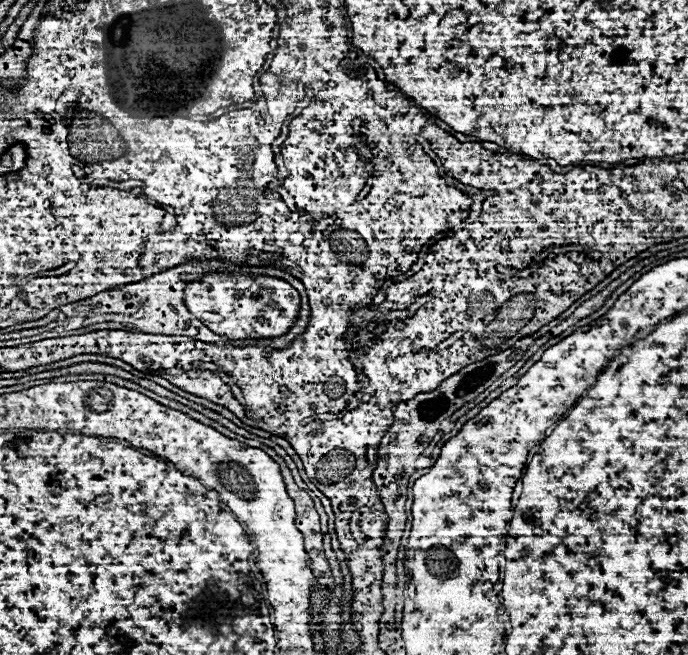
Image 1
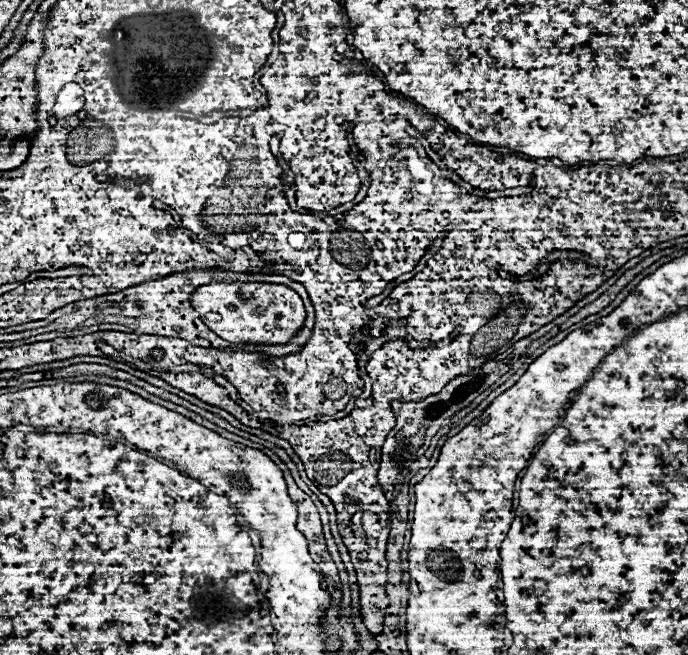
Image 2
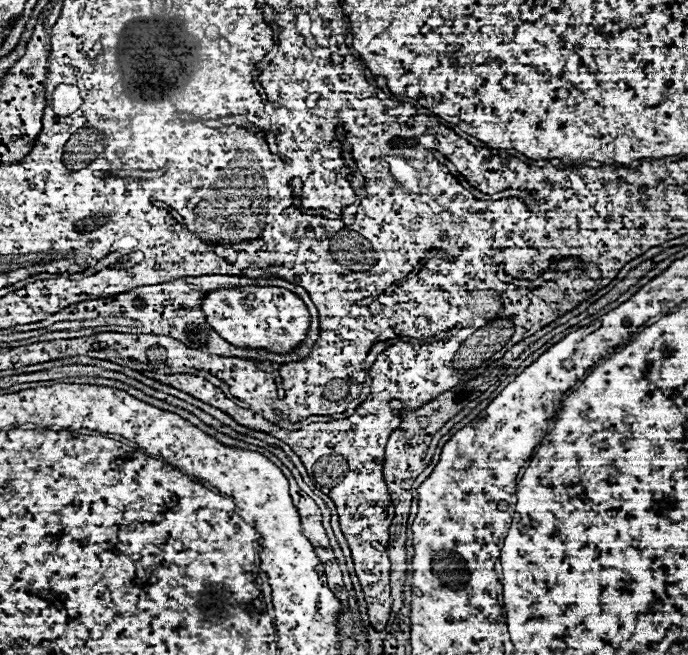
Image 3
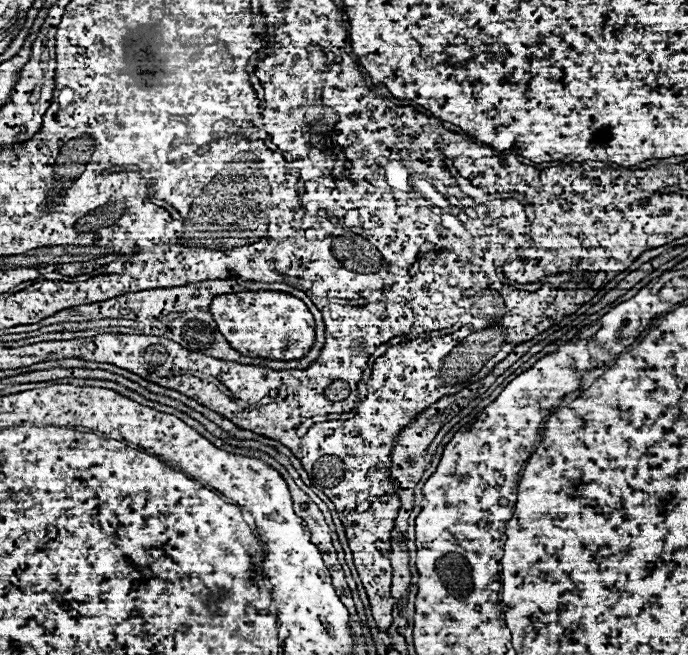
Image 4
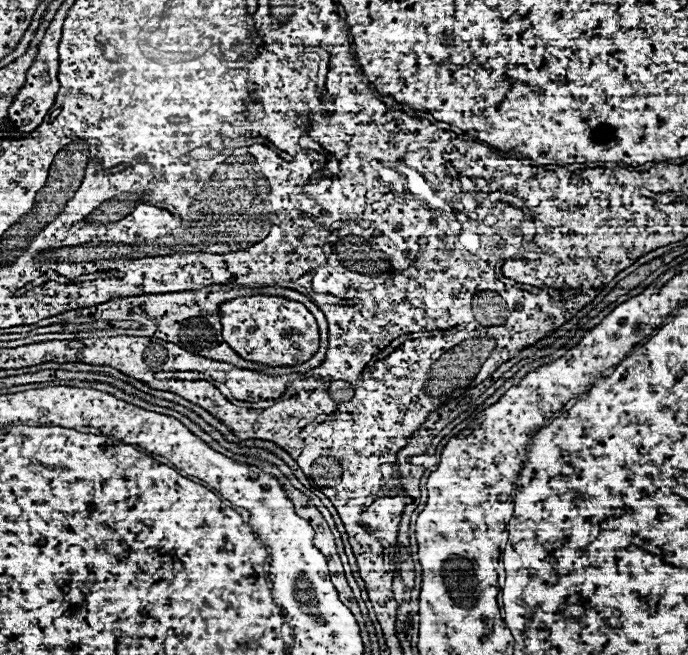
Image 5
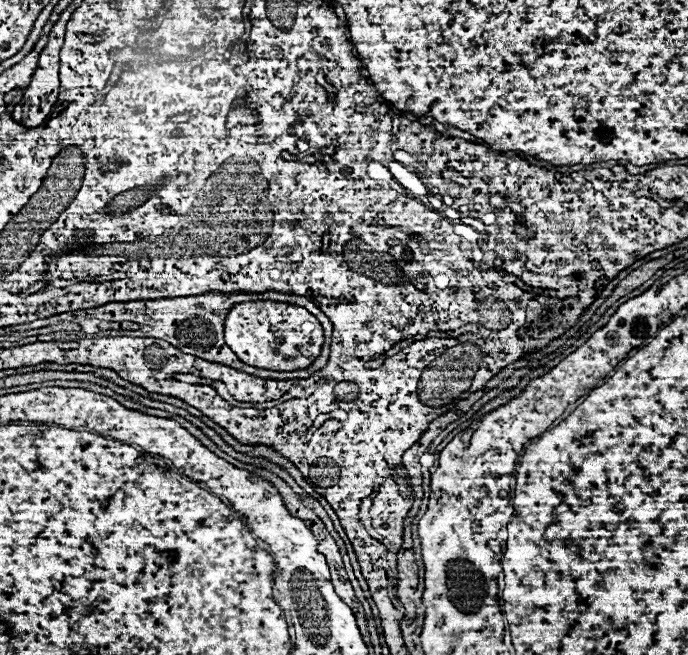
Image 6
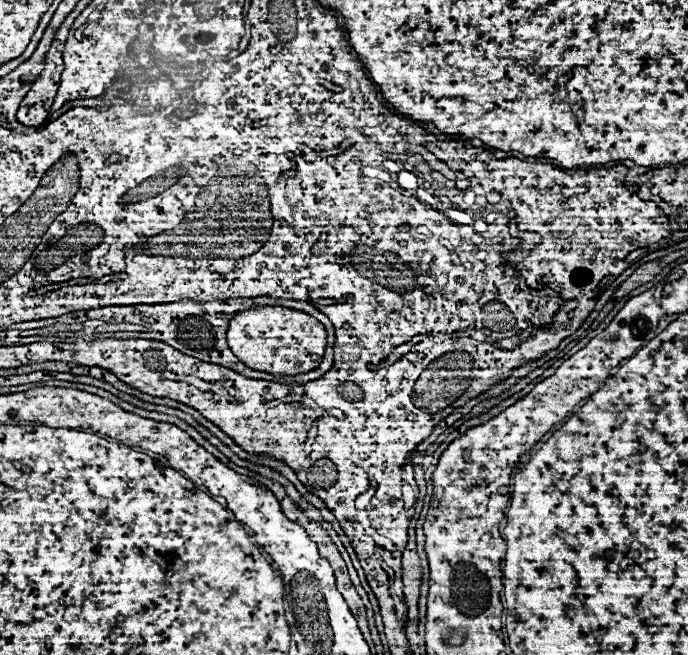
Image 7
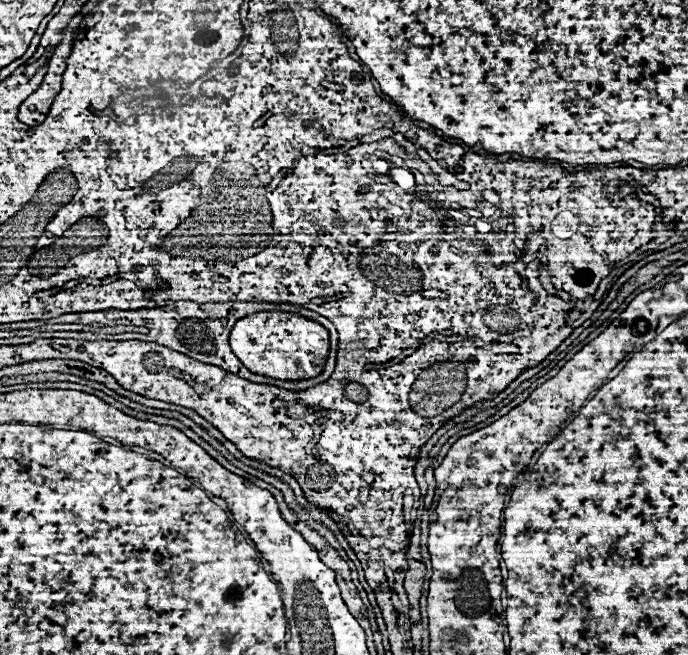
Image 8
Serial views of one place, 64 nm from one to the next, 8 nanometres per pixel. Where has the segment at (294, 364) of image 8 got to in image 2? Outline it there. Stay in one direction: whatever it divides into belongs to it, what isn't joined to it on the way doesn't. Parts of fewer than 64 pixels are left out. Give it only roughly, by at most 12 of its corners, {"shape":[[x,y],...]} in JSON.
{"shape":[[218,282],[192,306],[232,344],[288,344],[302,298],[280,284]]}

